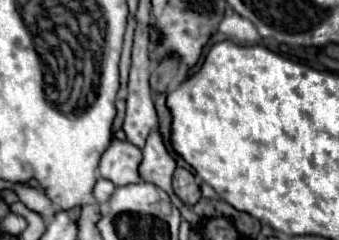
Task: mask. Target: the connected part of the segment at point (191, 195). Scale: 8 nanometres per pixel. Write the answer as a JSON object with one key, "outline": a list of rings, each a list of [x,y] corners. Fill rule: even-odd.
{"outline":[[[176,169],[174,179],[172,179],[172,189],[178,195],[178,199],[186,205],[194,205],[202,197],[200,187],[194,181],[194,175],[186,169]]]}

